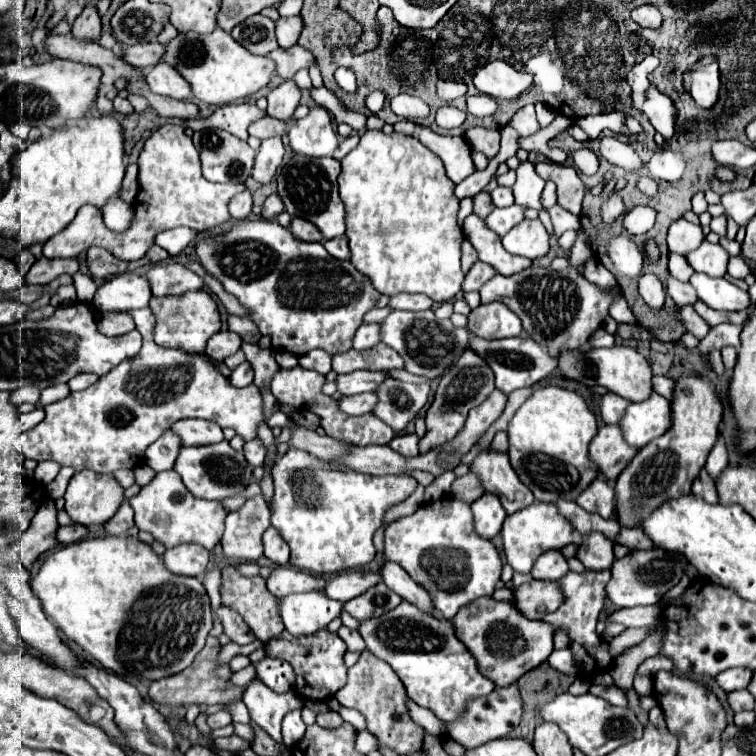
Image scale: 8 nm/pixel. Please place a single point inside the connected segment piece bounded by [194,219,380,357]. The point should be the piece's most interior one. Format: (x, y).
(300, 296)

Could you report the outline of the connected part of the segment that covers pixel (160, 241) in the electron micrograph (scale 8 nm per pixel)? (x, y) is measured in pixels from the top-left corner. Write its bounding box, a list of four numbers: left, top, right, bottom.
[156,227,196,257]

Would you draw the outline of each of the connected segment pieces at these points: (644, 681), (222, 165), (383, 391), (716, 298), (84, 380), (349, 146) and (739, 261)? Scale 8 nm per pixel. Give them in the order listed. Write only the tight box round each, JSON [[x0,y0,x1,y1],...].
[[634,677,652,695],[194,129,254,183],[372,379,430,433],[690,273,750,311],[68,375,98,392],[333,135,360,161],[728,257,750,279]]

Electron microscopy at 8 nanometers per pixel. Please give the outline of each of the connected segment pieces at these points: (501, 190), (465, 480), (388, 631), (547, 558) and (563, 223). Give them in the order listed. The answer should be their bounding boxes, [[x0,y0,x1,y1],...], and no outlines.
[[490,187,514,207],[452,473,484,505],[358,601,496,721],[532,551,568,579],[548,203,580,237]]

